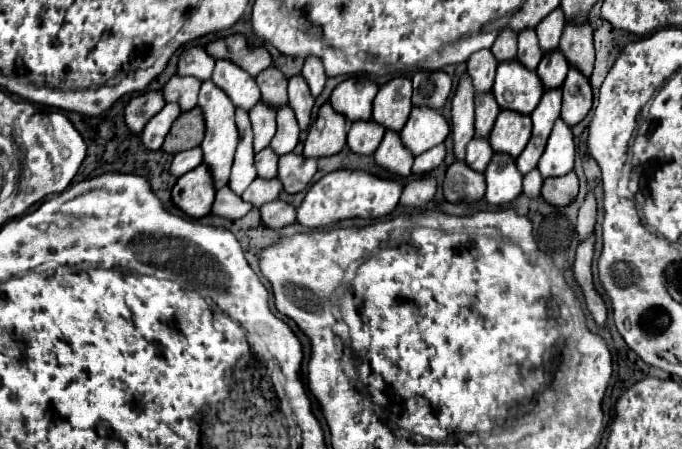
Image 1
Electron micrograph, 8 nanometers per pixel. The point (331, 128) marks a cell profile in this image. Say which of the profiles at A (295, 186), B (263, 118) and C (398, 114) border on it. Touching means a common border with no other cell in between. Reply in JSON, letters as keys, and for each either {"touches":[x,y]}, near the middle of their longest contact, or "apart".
{"A":{"touches":[309,157]},"B":"apart","C":"apart"}

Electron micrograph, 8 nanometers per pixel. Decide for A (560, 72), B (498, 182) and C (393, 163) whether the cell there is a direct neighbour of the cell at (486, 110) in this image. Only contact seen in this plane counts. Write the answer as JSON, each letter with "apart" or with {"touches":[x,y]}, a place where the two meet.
{"A":"apart","B":"apart","C":"apart"}

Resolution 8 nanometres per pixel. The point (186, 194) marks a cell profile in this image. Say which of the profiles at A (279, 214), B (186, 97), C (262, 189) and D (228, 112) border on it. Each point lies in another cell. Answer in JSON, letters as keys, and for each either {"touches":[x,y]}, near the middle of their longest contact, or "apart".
{"A":"apart","B":"apart","C":"apart","D":{"touches":[210,175]}}

